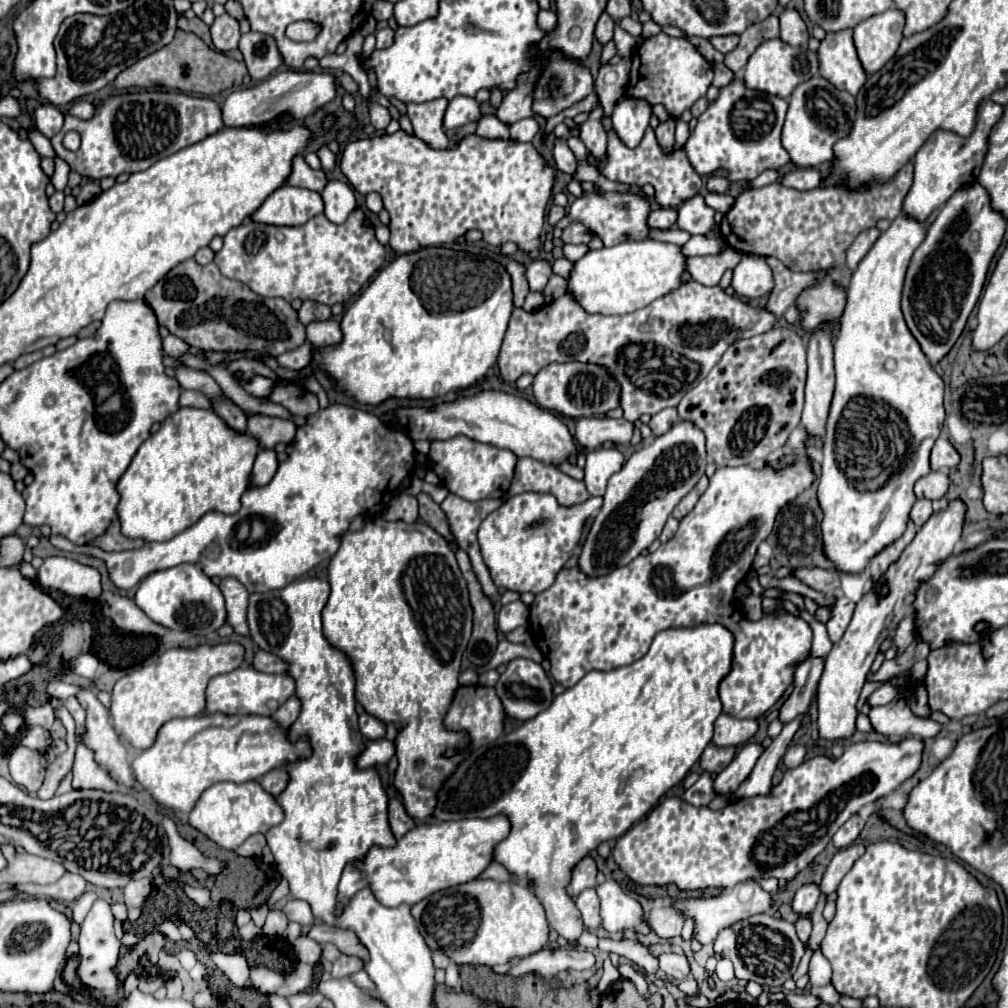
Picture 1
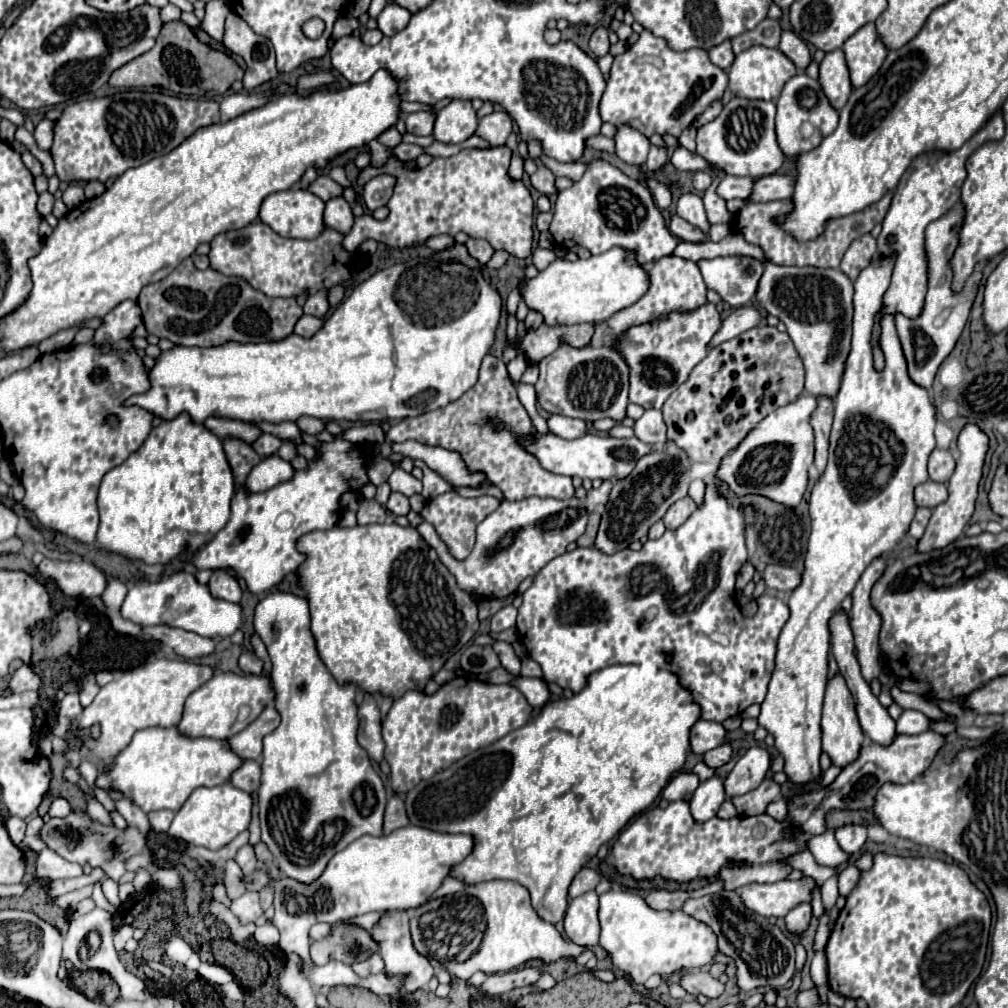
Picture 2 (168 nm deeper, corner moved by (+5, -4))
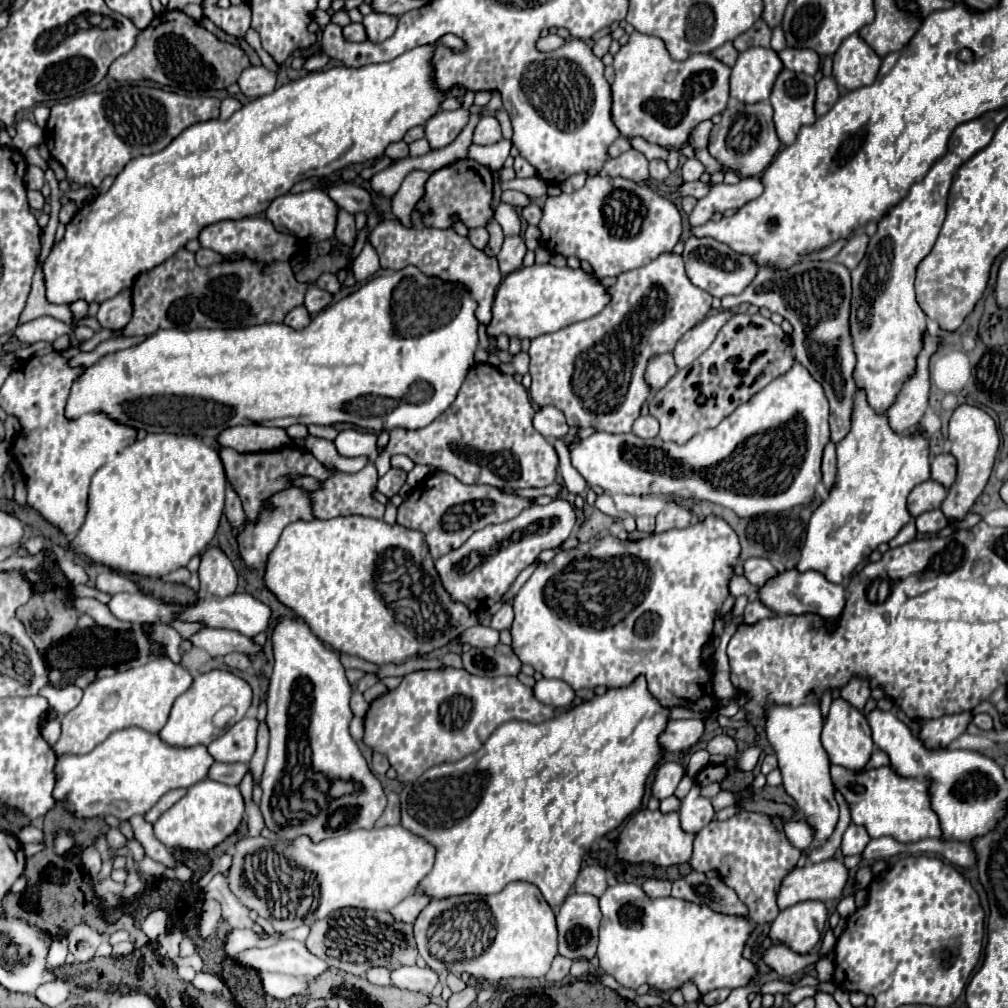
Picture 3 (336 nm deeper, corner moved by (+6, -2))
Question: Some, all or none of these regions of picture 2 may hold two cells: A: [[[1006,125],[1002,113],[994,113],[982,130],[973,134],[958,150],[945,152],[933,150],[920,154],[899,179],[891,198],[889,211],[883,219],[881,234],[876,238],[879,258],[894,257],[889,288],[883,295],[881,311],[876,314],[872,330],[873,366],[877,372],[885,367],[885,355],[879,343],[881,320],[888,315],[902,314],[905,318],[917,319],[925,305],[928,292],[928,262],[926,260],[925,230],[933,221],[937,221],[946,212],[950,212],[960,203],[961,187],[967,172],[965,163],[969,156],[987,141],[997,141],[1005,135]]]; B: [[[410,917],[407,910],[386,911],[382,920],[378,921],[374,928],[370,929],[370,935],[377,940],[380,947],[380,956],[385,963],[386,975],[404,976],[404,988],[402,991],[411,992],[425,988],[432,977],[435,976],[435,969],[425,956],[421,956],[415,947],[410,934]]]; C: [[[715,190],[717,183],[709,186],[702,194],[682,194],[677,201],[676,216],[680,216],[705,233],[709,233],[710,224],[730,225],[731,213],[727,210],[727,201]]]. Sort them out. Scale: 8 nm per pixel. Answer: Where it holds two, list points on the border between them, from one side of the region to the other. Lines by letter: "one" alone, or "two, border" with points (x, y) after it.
A: one
B: one
C: two, border (702, 194), (700, 199), (704, 213), (710, 223)

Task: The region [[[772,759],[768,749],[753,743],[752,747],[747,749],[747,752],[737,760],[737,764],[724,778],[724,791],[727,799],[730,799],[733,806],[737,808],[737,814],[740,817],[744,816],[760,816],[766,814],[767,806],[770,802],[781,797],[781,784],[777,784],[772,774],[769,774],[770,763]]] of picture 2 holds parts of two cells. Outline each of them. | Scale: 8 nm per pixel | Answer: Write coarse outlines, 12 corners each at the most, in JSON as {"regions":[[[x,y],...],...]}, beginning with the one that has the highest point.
{"regions":[[[753,743],[724,778],[727,799],[757,788],[770,771],[768,749]],[[768,774],[757,788],[730,800],[738,816],[766,814],[781,797],[781,784]]]}

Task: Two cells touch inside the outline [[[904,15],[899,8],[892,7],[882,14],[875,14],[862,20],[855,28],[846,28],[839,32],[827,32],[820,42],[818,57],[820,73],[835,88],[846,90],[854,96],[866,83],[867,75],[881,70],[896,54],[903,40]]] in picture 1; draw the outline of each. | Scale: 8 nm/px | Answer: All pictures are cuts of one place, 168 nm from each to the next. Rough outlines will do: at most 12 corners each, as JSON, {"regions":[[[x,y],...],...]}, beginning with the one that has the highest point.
{"regions":[[[892,7],[853,28],[866,75],[893,59],[903,12]],[[853,29],[827,32],[819,75],[857,96],[867,75]]]}

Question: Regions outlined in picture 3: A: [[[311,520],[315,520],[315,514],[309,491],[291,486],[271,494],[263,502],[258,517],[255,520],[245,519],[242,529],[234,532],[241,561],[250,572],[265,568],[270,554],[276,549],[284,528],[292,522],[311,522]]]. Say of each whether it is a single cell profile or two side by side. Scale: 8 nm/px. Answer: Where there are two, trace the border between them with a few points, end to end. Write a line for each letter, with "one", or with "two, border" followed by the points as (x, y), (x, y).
A: one

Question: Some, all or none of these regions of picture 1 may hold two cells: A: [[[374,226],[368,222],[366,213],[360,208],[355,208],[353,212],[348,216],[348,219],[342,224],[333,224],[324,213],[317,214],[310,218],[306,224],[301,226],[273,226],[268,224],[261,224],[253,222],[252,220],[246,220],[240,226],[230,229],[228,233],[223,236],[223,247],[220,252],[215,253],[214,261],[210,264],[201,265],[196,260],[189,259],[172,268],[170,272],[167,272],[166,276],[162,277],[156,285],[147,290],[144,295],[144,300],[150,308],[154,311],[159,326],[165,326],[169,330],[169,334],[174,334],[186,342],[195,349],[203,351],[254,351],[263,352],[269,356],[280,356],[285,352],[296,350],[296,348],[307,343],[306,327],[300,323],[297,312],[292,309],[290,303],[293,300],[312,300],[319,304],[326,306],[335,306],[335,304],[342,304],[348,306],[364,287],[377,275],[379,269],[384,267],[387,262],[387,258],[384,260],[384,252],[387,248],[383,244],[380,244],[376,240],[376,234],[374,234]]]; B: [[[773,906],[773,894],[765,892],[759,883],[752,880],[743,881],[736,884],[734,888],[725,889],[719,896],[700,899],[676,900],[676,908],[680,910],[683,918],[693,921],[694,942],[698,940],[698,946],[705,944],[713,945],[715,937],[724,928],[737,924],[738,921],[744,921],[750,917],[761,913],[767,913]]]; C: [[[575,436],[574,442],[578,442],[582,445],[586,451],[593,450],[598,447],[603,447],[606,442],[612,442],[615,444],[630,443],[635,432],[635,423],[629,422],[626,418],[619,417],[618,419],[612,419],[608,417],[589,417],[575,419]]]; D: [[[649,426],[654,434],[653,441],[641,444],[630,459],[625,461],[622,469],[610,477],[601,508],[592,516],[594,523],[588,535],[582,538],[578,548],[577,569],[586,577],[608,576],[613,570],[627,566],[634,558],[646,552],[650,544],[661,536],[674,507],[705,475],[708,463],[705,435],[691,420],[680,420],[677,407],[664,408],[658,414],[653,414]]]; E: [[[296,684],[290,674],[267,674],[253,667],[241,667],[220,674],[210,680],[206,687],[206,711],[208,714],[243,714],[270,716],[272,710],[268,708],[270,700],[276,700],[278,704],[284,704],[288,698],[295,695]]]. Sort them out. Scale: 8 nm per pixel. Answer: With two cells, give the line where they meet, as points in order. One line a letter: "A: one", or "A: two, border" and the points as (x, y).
A: two, border (213, 261), (223, 275), (245, 283), (260, 295), (282, 297), (289, 303)
B: one
C: one
D: two, border (680, 420), (664, 433), (654, 437)
E: one

